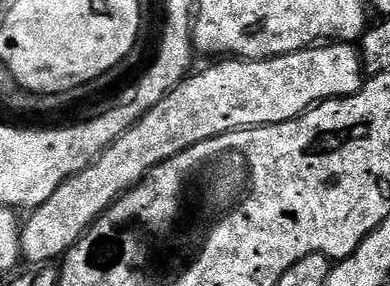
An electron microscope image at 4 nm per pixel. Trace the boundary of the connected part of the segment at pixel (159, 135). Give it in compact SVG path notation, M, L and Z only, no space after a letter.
M321 43L316 47L300 49L299 51L288 53L282 57L269 57L265 61L246 61L244 59L221 59L218 61L221 61L218 65L213 65L210 69L203 70L202 73L194 72L192 75L186 77L184 81L179 82L162 101L155 103L155 107L151 107L151 111L147 111L143 115L143 119L139 119L139 123L134 129L128 129L123 136L119 139L115 139L115 143L111 143L111 147L107 147L105 152L102 153L92 165L88 165L87 168L83 171L79 171L75 176L67 178L66 181L57 188L55 195L51 195L51 199L47 199L47 203L43 203L37 209L32 210L32 212L26 216L29 218L24 218L21 226L21 256L26 262L28 260L30 261L30 266L45 267L53 263L53 260L56 262L58 259L64 258L65 254L76 245L77 240L93 226L93 222L98 221L98 219L113 206L117 198L122 197L128 189L136 187L136 185L144 179L145 174L150 173L159 163L163 163L167 159L171 159L175 155L187 151L187 147L195 147L195 143L203 143L207 139L218 137L224 133L233 133L237 129L256 129L259 125L274 125L275 123L290 121L291 119L300 117L306 109L311 109L320 102L353 96L353 94L360 91L363 84L360 52L349 43Z

